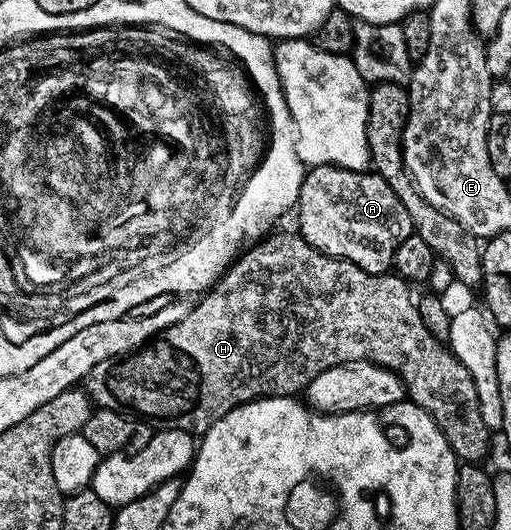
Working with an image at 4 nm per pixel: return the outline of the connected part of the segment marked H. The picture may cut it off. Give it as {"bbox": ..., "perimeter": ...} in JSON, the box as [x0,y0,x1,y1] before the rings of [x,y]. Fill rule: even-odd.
{"bbox":[84,231,492,462],"perimeter":[[[294,231],[274,233],[240,257],[219,276],[209,291],[197,298],[198,302],[193,302],[190,314],[181,323],[164,330],[131,353],[104,359],[104,363],[96,363],[96,367],[88,371],[84,388],[97,408],[111,409],[123,417],[141,419],[154,427],[201,435],[221,417],[228,415],[228,411],[259,397],[270,397],[276,381],[282,381],[282,385],[292,383],[305,390],[306,385],[328,367],[346,365],[349,361],[371,361],[391,369],[401,379],[406,386],[407,398],[438,424],[459,462],[486,461],[492,430],[480,416],[476,383],[472,383],[468,367],[464,367],[464,363],[460,363],[460,359],[456,359],[449,348],[428,331],[420,319],[415,298],[410,298],[411,286],[401,277],[369,273],[350,261],[330,257],[314,249]],[[336,315],[338,319],[354,319],[354,341],[360,343],[354,345],[354,349],[344,345],[344,341],[340,343],[340,339],[338,343],[328,339],[328,323],[332,323]],[[318,351],[324,351],[322,365],[316,357]]]}

